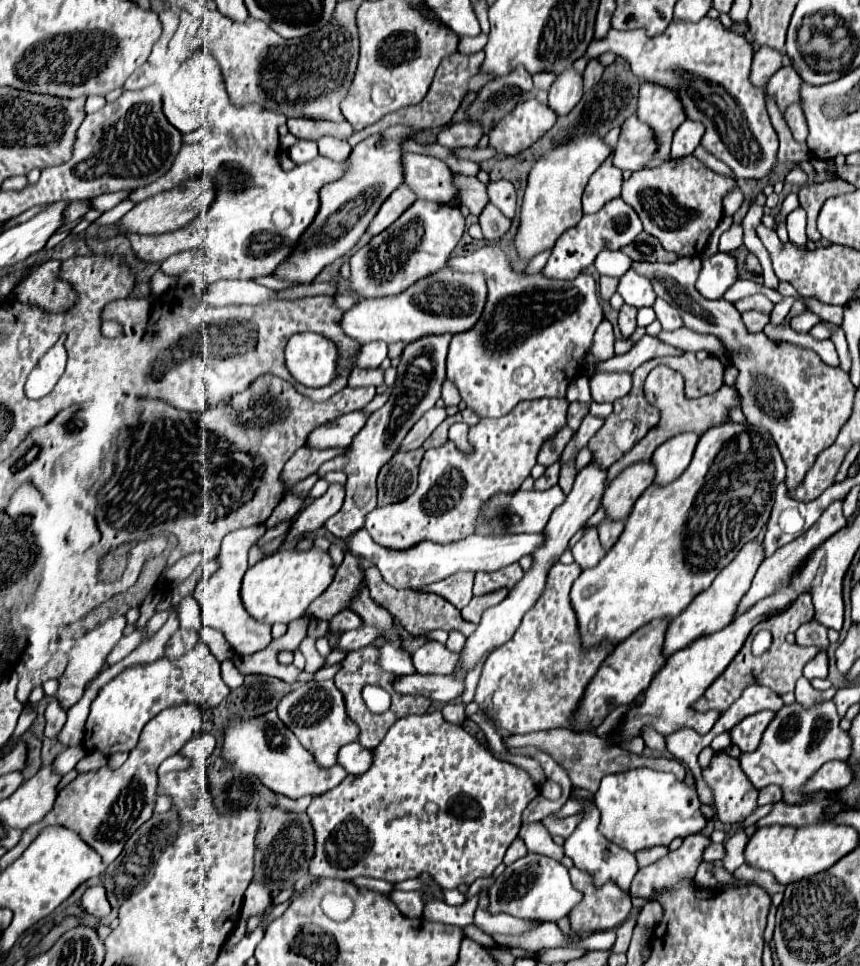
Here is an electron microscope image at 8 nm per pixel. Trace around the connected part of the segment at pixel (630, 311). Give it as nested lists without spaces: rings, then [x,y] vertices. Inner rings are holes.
[[[624,304],[619,311],[618,325],[625,338],[629,338],[638,326],[636,324],[636,312],[638,312],[638,308],[630,308],[628,304]]]

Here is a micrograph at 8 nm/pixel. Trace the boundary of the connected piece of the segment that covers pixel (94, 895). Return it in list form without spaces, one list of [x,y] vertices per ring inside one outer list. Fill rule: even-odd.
[[[104,887],[88,888],[84,896],[82,896],[82,908],[84,908],[88,914],[96,916],[96,918],[108,916],[112,908],[110,908],[110,902],[108,902],[108,898],[106,898]]]

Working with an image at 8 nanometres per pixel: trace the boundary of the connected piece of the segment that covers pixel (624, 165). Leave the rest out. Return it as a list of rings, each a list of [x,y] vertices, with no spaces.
[[[636,116],[624,120],[618,146],[614,152],[614,166],[618,166],[620,170],[636,172],[652,160],[654,152],[656,152],[654,132],[640,120],[636,120]]]

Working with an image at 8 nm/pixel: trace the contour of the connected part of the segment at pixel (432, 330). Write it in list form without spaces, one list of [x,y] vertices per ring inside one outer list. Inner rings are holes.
[[[450,268],[438,270],[434,276],[426,276],[412,284],[398,296],[388,298],[366,298],[344,312],[340,328],[346,336],[358,344],[382,340],[390,342],[412,342],[426,334],[458,334],[470,330],[482,314],[486,302],[486,280],[482,274],[462,274]]]

